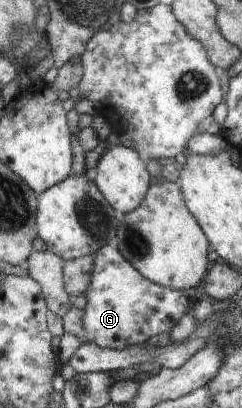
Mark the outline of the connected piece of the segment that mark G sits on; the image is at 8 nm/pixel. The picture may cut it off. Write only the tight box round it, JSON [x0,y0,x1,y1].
[85,245,196,349]

